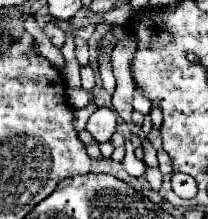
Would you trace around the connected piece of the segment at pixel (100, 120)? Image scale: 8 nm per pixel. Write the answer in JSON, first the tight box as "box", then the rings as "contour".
{"box":[86,109,116,143],"contour":[[[96,109],[86,123],[86,131],[94,137],[94,141],[104,143],[110,141],[112,133],[116,131],[116,113],[112,109]]]}

